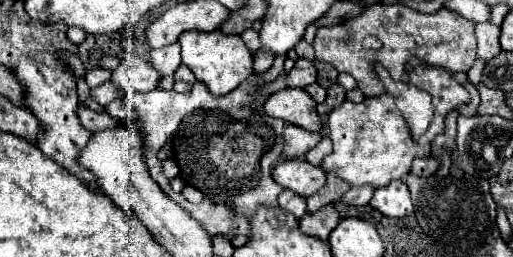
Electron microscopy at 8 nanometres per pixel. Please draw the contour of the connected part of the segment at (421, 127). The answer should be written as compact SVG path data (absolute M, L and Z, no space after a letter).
M380 65L376 67L376 73L380 75L386 91L394 95L396 105L402 111L404 119L408 121L408 127L410 127L410 133L414 135L414 139L424 135L428 125L430 125L430 121L432 121L432 115L434 115L434 109L432 109L432 103L430 103L430 95L420 91L420 89L416 89L416 87L410 87L406 83L394 81L386 73L386 69L380 67Z

